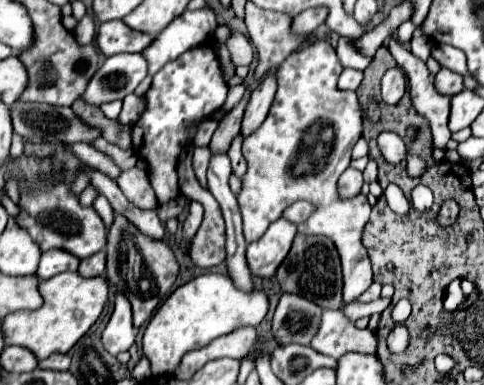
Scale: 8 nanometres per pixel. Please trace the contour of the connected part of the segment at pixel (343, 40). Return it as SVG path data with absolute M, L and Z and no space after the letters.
M340 37L338 45L336 45L336 53L338 59L344 67L354 67L354 69L366 69L372 61L372 57L362 55L362 51L358 51L358 39L356 37Z

